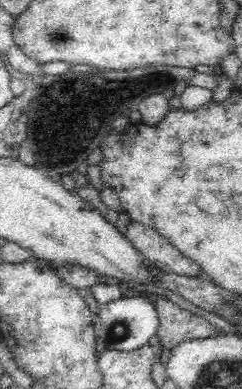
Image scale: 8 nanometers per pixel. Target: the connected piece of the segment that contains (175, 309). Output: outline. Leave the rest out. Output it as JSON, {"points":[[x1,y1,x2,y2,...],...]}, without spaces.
{"points":[[164,296,156,302,156,308,159,323,156,335,162,350,171,350,178,343,190,341,190,339,214,337,214,335,222,334,205,318,181,309]]}

